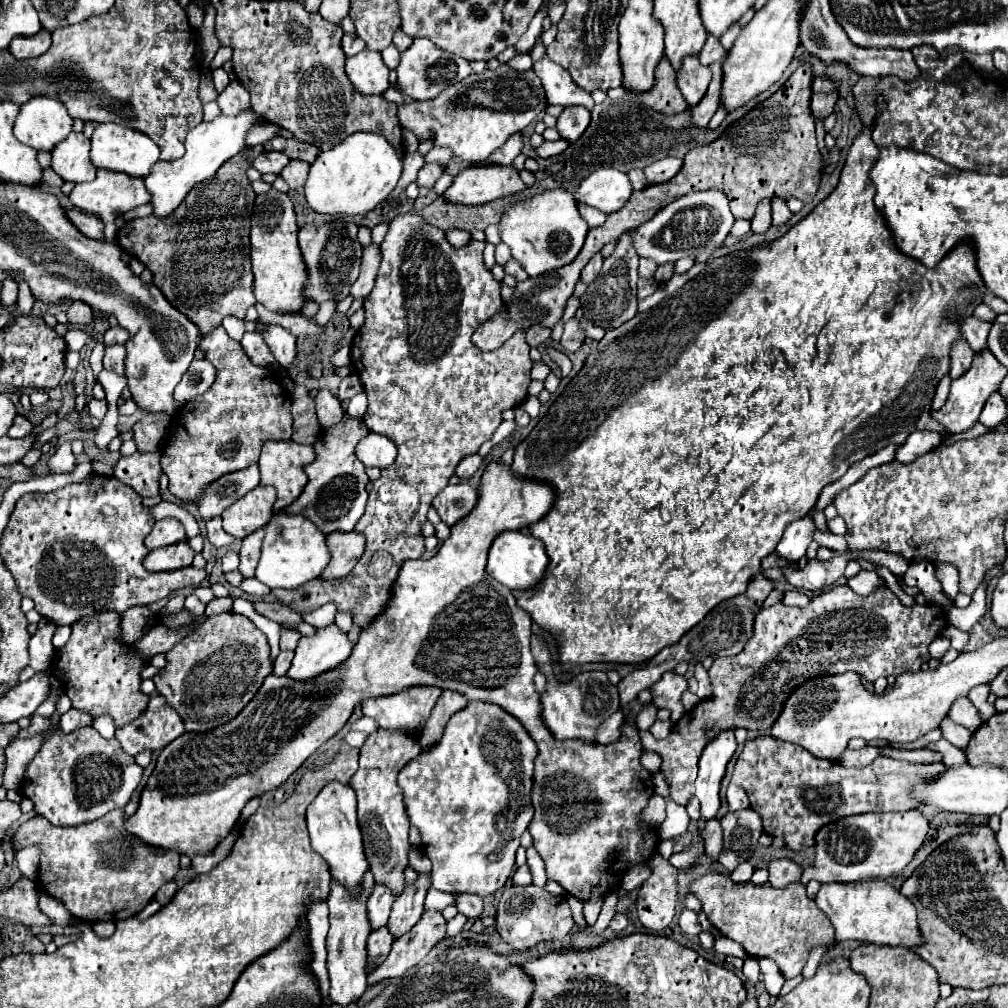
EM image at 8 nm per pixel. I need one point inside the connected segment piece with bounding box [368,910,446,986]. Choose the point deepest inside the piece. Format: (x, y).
(407, 951)

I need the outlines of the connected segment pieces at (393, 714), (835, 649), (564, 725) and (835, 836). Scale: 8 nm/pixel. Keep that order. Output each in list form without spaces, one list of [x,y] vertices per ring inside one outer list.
[[[416,686],[394,696],[366,700],[362,704],[362,712],[364,716],[374,718],[380,724],[380,728],[388,730],[402,728],[414,732],[424,728],[430,710],[434,708],[440,694],[442,694],[440,688]]]
[[[832,586],[822,594],[814,596],[810,604],[804,608],[774,604],[770,608],[760,610],[760,614],[756,614],[754,634],[748,640],[744,652],[732,658],[714,660],[712,668],[708,670],[714,686],[714,696],[702,700],[692,712],[686,712],[678,720],[678,724],[674,724],[676,728],[672,728],[670,736],[664,740],[656,740],[650,732],[640,732],[642,746],[662,756],[660,772],[666,774],[669,798],[685,806],[695,794],[694,782],[698,774],[698,760],[702,756],[702,750],[708,742],[712,742],[712,738],[716,738],[718,732],[734,730],[738,726],[746,730],[760,730],[760,732],[768,730],[780,716],[780,710],[788,700],[788,696],[810,678],[856,672],[868,682],[874,682],[880,676],[900,676],[902,672],[920,670],[922,664],[930,660],[928,644],[942,634],[944,626],[946,620],[942,608],[934,604],[926,604],[926,606],[916,604],[908,608],[898,600],[898,596],[892,590],[880,590],[862,598],[854,594],[850,586]]]
[[[532,636],[532,654],[538,662],[540,672],[544,672],[548,678],[546,694],[542,694],[542,720],[546,724],[546,728],[550,730],[550,734],[554,734],[556,740],[580,738],[580,740],[592,742],[598,724],[602,724],[608,716],[612,716],[620,708],[618,688],[610,684],[610,680],[604,672],[582,672],[568,684],[556,682],[556,678],[552,674],[554,664],[550,662],[548,648],[536,636]]]
[[[888,812],[888,814],[858,814],[848,816],[838,822],[824,826],[816,834],[816,862],[814,866],[806,868],[802,874],[802,884],[806,886],[810,880],[820,882],[860,882],[860,880],[886,880],[890,876],[900,874],[914,854],[924,844],[930,830],[930,822],[922,812]]]

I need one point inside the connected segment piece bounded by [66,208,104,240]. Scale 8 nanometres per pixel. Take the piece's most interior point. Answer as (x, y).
(87, 224)

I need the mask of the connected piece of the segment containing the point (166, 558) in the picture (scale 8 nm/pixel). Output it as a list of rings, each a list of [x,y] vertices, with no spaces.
[[[178,542],[172,546],[164,546],[164,548],[156,548],[152,550],[146,560],[144,566],[152,572],[158,570],[178,570],[178,568],[186,568],[192,564],[194,558],[194,550],[188,546],[188,542]]]

